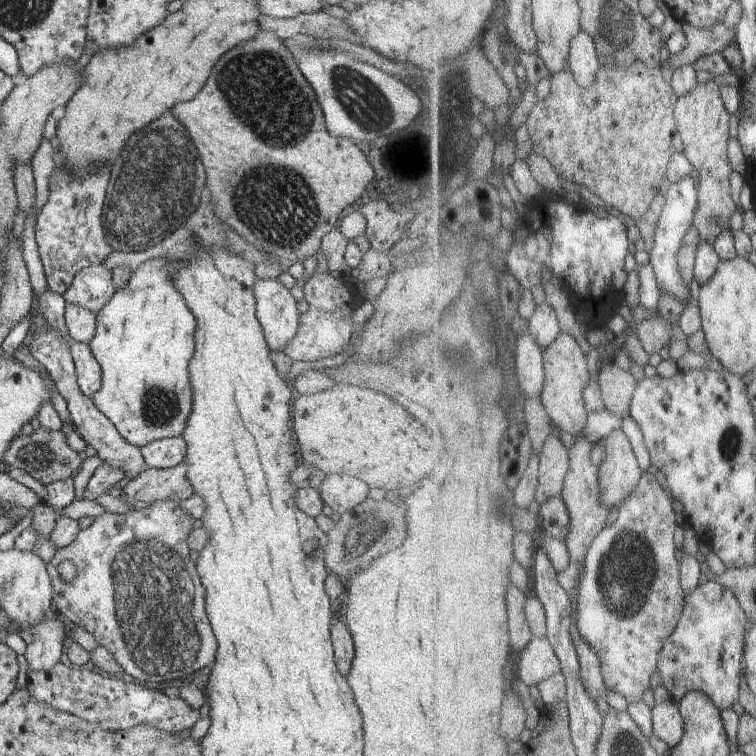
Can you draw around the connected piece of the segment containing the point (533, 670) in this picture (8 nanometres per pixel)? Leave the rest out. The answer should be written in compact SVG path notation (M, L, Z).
M535 637L522 654L520 677L535 691L540 683L563 672L562 659L549 637Z

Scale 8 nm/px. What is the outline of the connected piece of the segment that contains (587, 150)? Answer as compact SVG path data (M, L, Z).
M644 61L631 67L603 64L596 82L589 87L580 84L572 70L552 74L553 93L534 106L526 122L534 150L553 160L565 180L592 188L608 205L631 216L635 220L651 212L656 196L662 190L662 180L669 176L674 154L687 147L679 129L678 108L680 96L671 82L666 80L662 67L652 68Z

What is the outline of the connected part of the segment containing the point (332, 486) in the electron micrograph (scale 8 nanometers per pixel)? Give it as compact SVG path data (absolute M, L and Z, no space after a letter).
M328 475L321 487L323 501L333 512L343 514L360 503L369 502L370 486L363 479L342 475Z

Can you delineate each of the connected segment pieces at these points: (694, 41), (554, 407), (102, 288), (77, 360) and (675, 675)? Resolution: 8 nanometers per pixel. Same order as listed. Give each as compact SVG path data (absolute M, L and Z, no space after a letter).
M725 22L719 23L715 30L699 29L696 25L685 23L683 30L689 34L688 48L681 53L672 53L670 59L664 62L664 66L669 64L674 72L685 66L695 66L701 58L723 51L737 40L737 29L729 29Z
M562 333L560 338L546 351L547 383L543 401L550 411L557 428L580 437L588 426L591 411L587 407L586 391L592 384L590 360L580 342L568 333Z
M100 264L79 270L62 295L65 304L76 305L98 314L114 294L112 271Z
M72 342L71 355L75 364L78 386L91 398L101 387L101 366L87 343Z
M705 580L691 595L677 631L668 639L660 661L660 671L672 698L680 702L690 691L706 691L723 710L740 702L746 674L748 622L751 616L734 589L717 580Z

